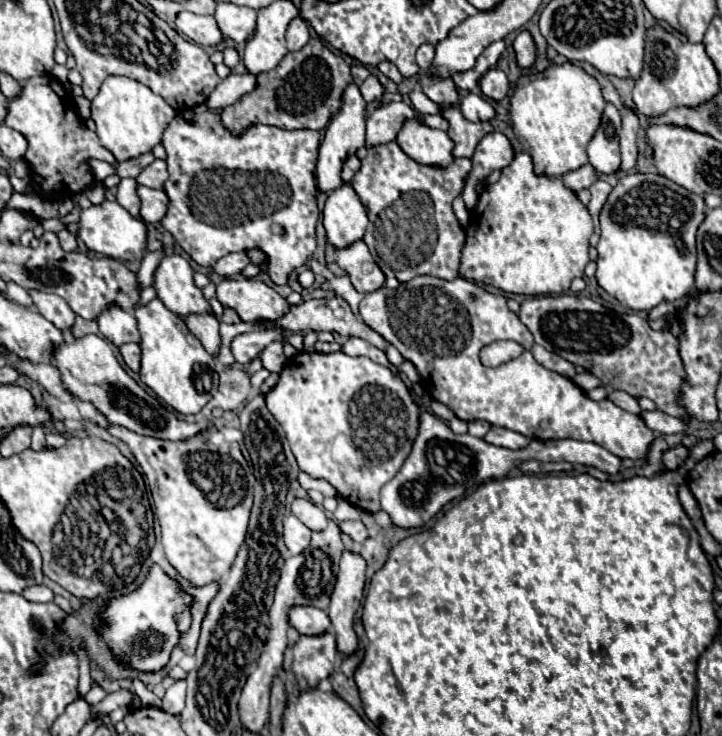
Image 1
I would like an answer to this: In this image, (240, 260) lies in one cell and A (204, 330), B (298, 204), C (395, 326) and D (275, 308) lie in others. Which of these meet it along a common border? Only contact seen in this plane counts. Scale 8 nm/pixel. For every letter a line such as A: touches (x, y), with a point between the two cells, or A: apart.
A: apart
B: touches (227, 254)
C: apart
D: touches (232, 276)

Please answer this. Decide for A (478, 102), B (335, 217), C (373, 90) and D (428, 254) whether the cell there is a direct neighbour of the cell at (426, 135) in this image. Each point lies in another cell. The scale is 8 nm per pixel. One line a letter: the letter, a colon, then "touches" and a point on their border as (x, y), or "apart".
A: apart
B: apart
C: apart
D: touches (418, 161)

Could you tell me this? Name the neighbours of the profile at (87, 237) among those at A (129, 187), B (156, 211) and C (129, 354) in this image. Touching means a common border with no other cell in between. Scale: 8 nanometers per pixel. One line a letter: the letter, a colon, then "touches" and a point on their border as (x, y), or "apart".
A: touches (126, 210)
B: touches (144, 222)
C: apart

